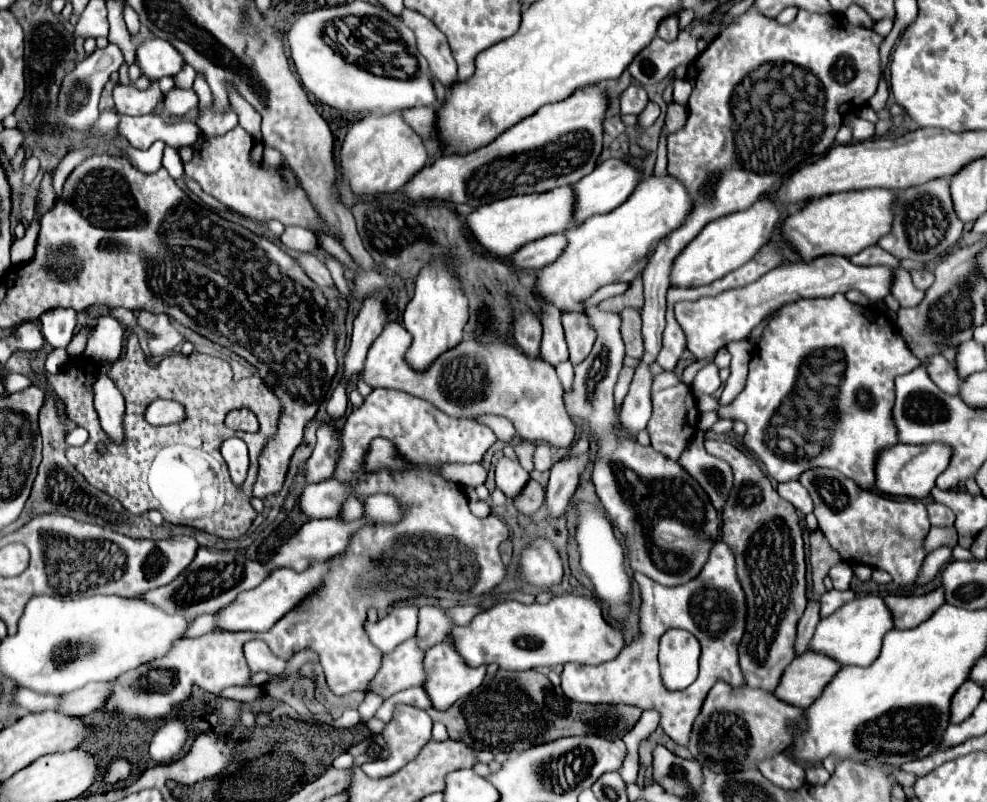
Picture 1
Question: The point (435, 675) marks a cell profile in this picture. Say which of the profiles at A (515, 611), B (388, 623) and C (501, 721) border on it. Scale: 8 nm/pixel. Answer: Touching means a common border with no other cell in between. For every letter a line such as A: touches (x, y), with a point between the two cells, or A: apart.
A: touches (461, 656)
B: apart
C: touches (460, 697)

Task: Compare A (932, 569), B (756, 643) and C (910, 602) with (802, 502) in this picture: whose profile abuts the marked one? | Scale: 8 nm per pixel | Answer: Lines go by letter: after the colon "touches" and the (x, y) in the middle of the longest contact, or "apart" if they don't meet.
A: apart
B: touches (787, 500)
C: apart

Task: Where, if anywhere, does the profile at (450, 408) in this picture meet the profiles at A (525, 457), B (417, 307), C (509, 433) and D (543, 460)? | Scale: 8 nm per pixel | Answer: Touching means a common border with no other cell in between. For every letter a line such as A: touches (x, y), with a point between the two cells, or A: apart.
A: touches (527, 440)
B: touches (409, 346)
C: touches (504, 418)
D: touches (546, 444)

